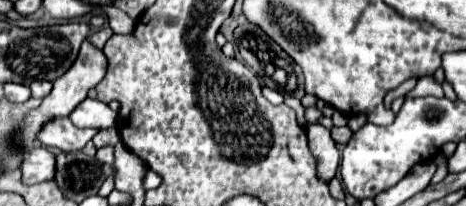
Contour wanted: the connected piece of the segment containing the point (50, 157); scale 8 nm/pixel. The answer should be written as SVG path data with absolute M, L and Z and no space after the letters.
M34 147L20 165L22 181L26 185L54 181L54 153L46 147Z

